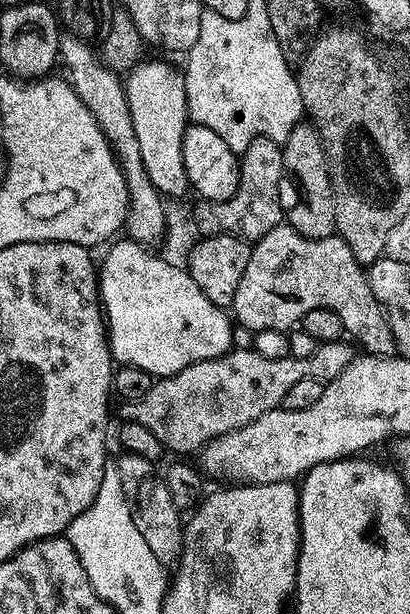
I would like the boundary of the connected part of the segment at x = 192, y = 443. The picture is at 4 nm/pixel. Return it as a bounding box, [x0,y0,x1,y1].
[131,340,354,456]

